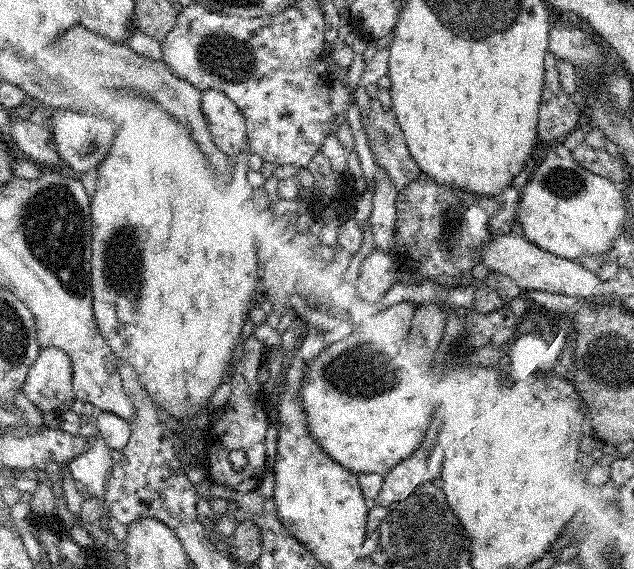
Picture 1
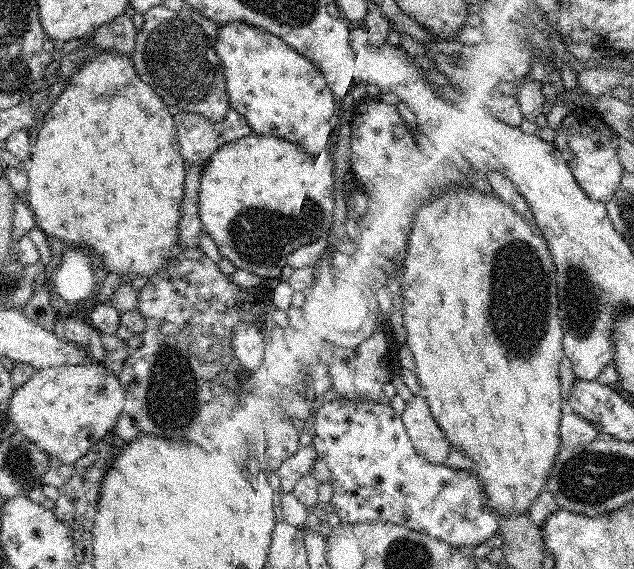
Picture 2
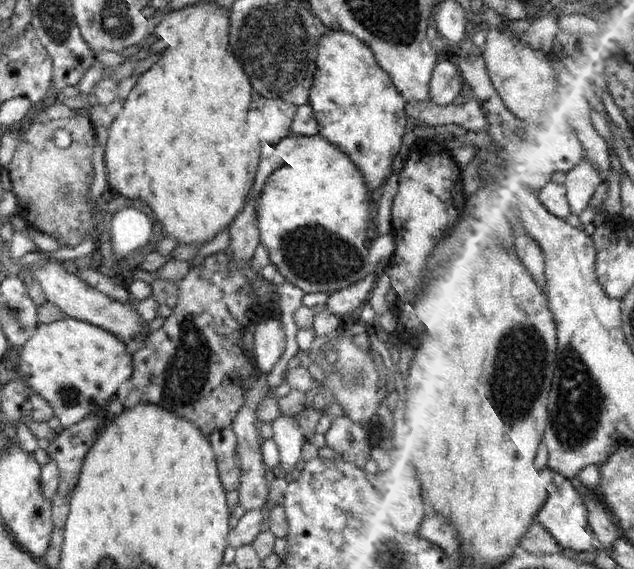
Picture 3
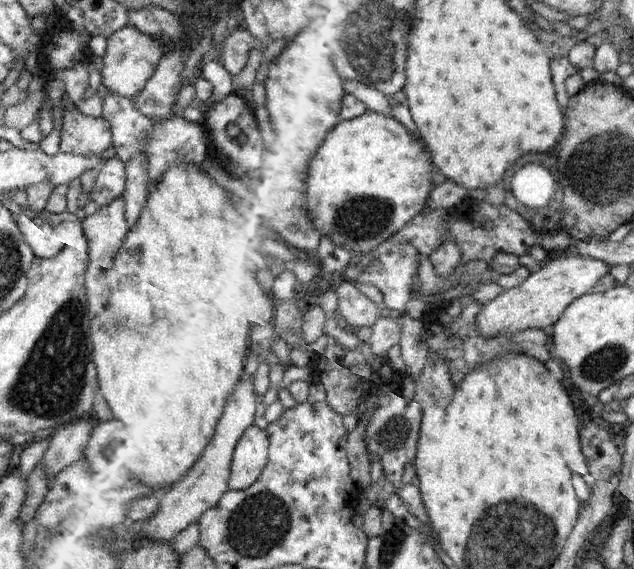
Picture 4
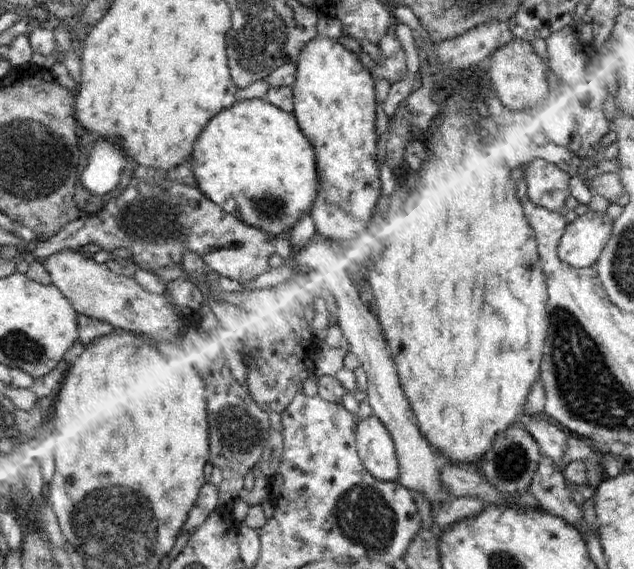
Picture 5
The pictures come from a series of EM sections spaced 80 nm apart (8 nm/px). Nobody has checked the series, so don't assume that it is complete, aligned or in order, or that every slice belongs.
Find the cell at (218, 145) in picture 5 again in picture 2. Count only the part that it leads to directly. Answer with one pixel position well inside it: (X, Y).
(265, 201)

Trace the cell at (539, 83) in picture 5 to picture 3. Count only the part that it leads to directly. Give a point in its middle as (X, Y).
(524, 79)

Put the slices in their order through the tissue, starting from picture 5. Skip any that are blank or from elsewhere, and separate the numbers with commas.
5, 4, 1, 3, 2

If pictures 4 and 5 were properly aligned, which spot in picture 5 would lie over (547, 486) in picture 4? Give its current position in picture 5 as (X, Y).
(78, 478)

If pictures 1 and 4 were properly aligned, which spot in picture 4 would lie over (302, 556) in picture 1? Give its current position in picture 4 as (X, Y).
(283, 29)

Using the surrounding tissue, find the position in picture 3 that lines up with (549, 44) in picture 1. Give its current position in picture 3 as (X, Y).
(60, 531)

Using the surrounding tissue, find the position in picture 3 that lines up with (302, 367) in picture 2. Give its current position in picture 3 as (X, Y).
(296, 426)

